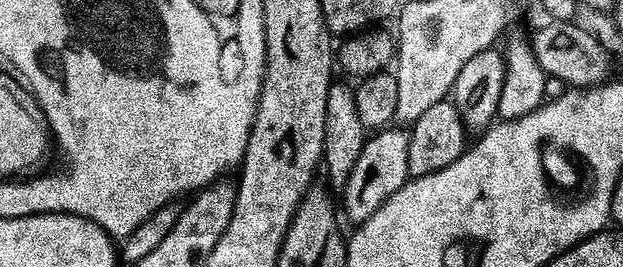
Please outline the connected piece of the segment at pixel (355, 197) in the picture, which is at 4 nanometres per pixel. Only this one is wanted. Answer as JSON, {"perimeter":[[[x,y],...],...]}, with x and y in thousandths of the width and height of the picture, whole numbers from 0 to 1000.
{"perimeter":[[[623,472],[586,521],[581,577],[575,577],[575,607],[568,607],[568,637],[562,637],[562,667],[549,708],[549,730],[552,730],[549,794],[551,805],[554,794],[567,824],[567,843],[586,839],[658,670],[657,577],[655,494],[647,476]]]}

